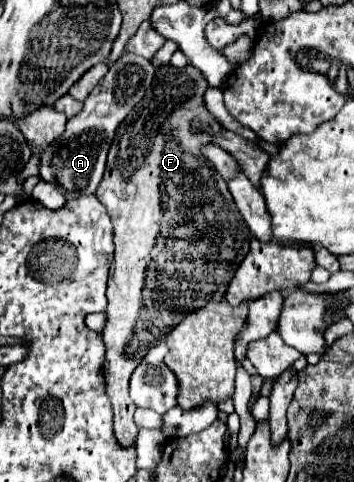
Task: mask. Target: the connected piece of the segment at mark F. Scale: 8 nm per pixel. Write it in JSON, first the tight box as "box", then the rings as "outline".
{"box":[95,64,251,446],"outline":[[[191,64],[183,68],[159,68],[145,98],[137,104],[137,114],[133,112],[119,126],[109,148],[103,182],[95,192],[97,200],[107,208],[115,232],[115,260],[107,284],[107,324],[101,336],[107,348],[103,376],[115,414],[113,432],[117,444],[123,446],[133,446],[139,432],[133,422],[135,404],[129,398],[129,378],[151,344],[159,342],[161,334],[167,336],[167,324],[161,320],[183,320],[189,312],[205,306],[211,298],[223,300],[229,280],[249,252],[251,232],[243,216],[237,212],[227,182],[217,176],[213,164],[209,164],[199,150],[223,130],[205,108],[203,94],[207,88],[207,80]]]}

